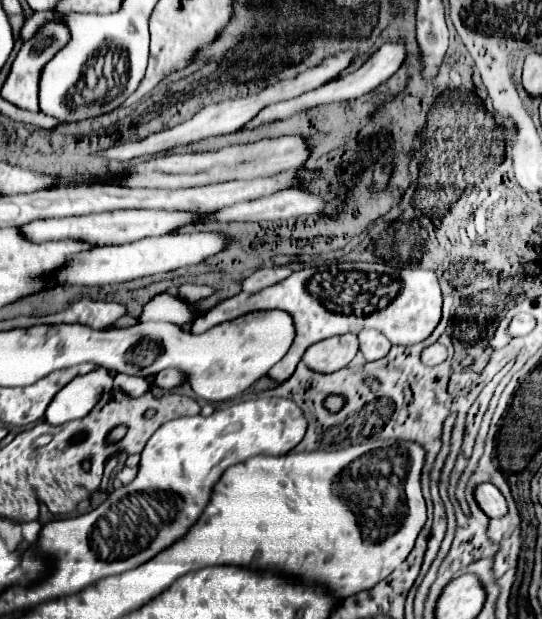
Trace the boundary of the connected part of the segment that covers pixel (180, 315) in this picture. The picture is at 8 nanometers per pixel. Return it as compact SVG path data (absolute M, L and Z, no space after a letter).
M158 294L144 306L140 320L142 322L164 320L164 322L172 322L172 324L182 326L182 324L194 320L194 314L186 306L184 300L180 300L176 296L170 296L170 294Z

